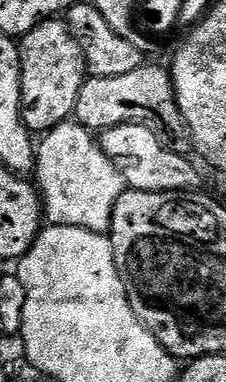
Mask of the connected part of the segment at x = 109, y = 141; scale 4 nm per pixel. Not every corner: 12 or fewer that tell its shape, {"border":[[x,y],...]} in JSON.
{"border":[[149,123],[101,132],[132,191],[188,191],[198,171]]}

